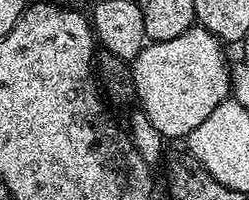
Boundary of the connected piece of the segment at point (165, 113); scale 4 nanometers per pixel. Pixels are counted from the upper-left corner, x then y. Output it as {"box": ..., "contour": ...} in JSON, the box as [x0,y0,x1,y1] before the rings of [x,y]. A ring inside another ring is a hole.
{"box":[131,26,231,142],"contour":[[[194,26],[187,30],[187,34],[179,34],[179,38],[171,38],[167,42],[149,42],[145,48],[131,62],[133,69],[133,91],[140,111],[155,125],[155,130],[173,142],[180,138],[187,138],[195,126],[201,125],[207,119],[207,114],[215,110],[224,100],[231,96],[231,68],[225,65],[225,52],[222,41],[208,32],[207,29]]]}

